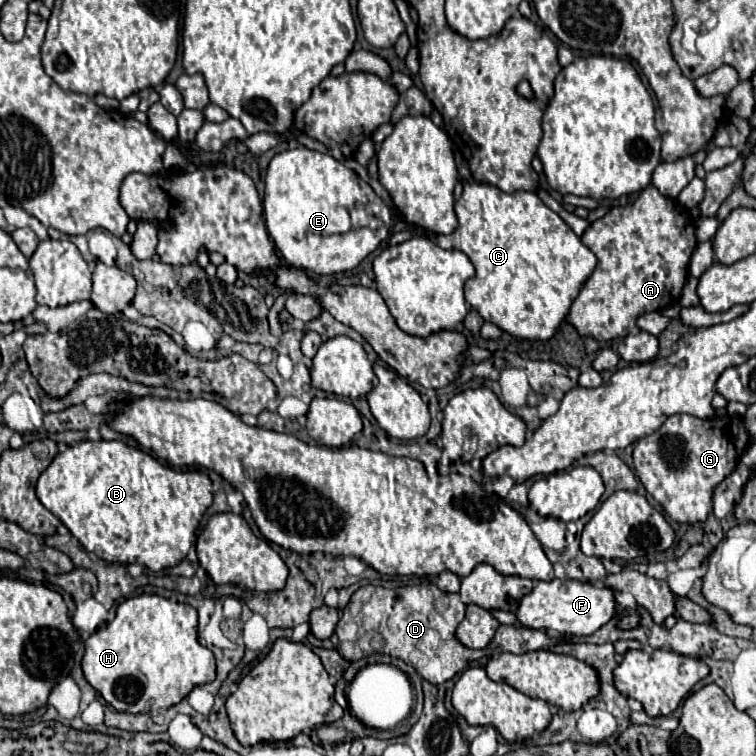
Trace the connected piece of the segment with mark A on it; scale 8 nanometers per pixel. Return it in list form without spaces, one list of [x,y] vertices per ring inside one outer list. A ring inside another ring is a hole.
[[[654,185],[642,189],[634,203],[612,207],[582,235],[582,243],[598,257],[598,265],[572,303],[568,323],[584,337],[610,341],[636,333],[638,315],[678,303],[686,267],[698,243],[694,229],[696,221],[690,211],[660,195]]]

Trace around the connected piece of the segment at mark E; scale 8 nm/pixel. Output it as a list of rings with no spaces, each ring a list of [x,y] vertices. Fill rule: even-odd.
[[[296,147],[274,155],[264,179],[266,227],[286,263],[316,275],[352,271],[380,247],[392,227],[386,203],[372,187],[328,153]]]

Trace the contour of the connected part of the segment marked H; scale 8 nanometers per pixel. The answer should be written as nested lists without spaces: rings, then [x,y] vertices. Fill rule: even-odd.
[[[138,595],[122,601],[116,609],[116,617],[104,629],[98,629],[90,639],[86,639],[82,671],[86,681],[116,711],[150,713],[152,709],[172,707],[180,703],[196,685],[214,681],[216,663],[212,651],[198,643],[198,615],[190,605],[158,595]]]

